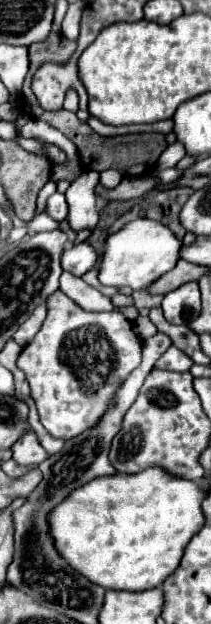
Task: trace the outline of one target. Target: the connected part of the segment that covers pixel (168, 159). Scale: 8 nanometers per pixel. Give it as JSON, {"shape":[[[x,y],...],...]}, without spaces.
{"shape":[[[174,142],[174,144],[170,144],[170,146],[162,152],[162,156],[158,158],[156,166],[158,166],[160,170],[164,170],[164,168],[172,168],[172,166],[176,166],[184,156],[186,156],[184,146],[182,146],[180,142]]]}

